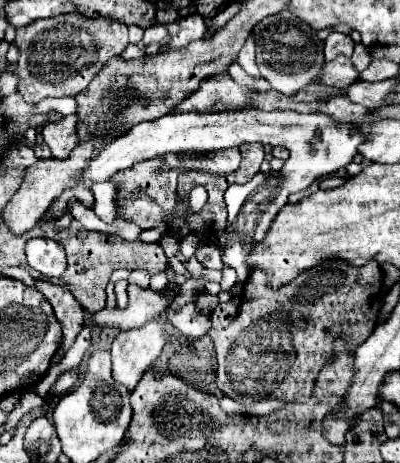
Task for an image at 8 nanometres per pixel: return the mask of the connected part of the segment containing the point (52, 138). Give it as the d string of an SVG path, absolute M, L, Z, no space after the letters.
M65 116L61 122L45 124L41 128L45 144L51 148L53 158L65 160L69 152L79 144L77 140L77 116Z

